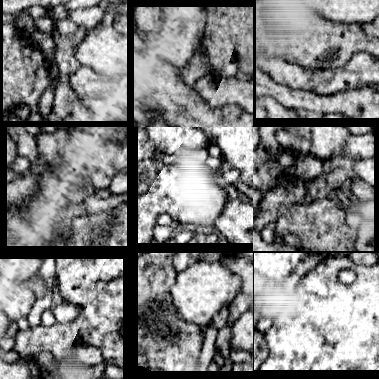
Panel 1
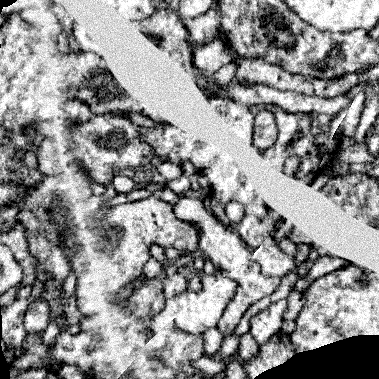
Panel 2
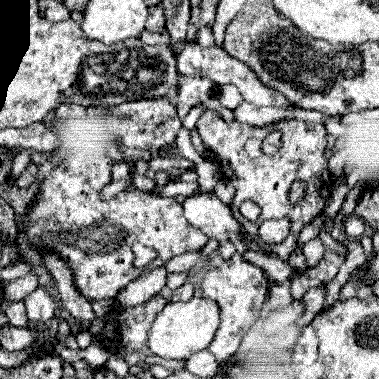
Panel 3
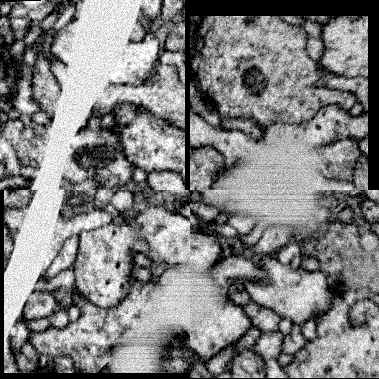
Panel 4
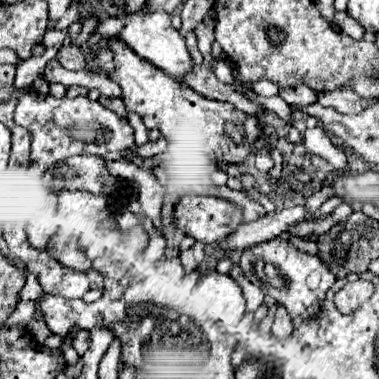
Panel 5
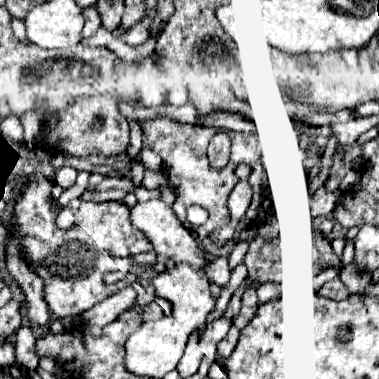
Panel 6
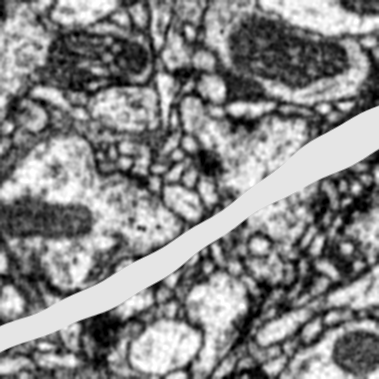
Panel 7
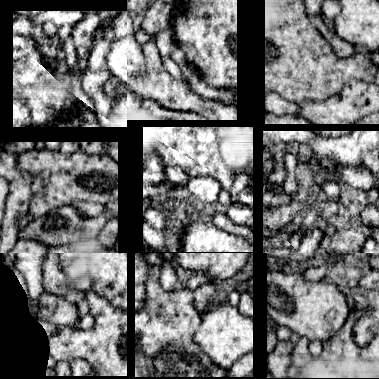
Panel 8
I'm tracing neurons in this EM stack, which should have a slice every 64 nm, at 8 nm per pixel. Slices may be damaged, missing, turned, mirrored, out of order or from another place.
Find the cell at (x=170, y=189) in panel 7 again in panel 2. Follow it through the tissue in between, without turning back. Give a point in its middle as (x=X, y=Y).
(x=225, y=249)

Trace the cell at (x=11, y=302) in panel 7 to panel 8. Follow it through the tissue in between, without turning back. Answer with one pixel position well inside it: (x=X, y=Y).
(x=53, y=308)

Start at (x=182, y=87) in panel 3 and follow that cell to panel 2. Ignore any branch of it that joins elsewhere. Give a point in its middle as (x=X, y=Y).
(x=206, y=60)

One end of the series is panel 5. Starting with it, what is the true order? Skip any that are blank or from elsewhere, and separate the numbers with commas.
5, 8, 4, 1, 2, 6, 3, 7

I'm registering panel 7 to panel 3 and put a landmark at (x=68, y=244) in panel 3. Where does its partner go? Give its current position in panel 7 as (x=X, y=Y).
(x=47, y=230)

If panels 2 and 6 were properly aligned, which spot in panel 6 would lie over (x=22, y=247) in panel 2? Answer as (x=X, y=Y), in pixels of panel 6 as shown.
(x=0, y=244)

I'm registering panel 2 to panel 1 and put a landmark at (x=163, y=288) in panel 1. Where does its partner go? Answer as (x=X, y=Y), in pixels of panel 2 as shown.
(x=153, y=316)

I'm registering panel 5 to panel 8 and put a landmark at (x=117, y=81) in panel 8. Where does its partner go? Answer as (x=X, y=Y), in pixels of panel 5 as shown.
(x=123, y=52)

